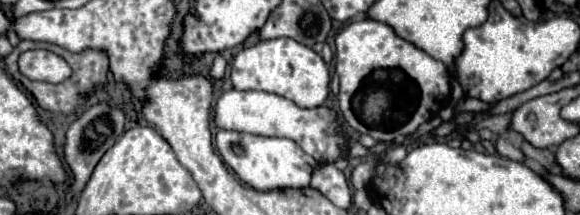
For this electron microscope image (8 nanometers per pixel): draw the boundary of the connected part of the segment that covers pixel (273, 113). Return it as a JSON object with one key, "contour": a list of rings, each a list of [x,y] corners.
{"contour":[[[229,89],[221,93],[215,105],[215,125],[219,129],[239,131],[239,133],[253,133],[253,135],[265,135],[265,137],[289,137],[295,143],[303,147],[311,157],[315,157],[319,163],[333,163],[337,157],[341,157],[341,145],[343,137],[335,133],[335,113],[327,107],[315,107],[315,109],[299,109],[289,99],[283,99],[273,93],[265,91],[237,91]]]}

